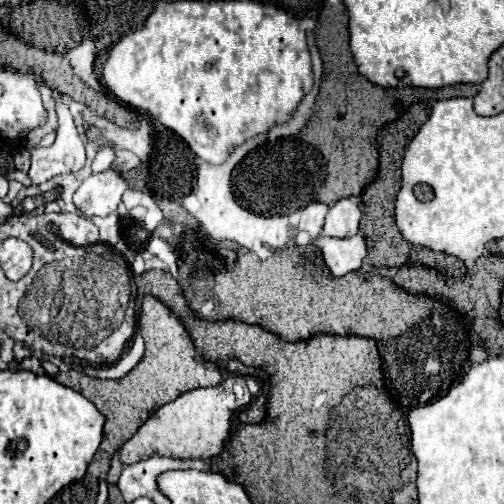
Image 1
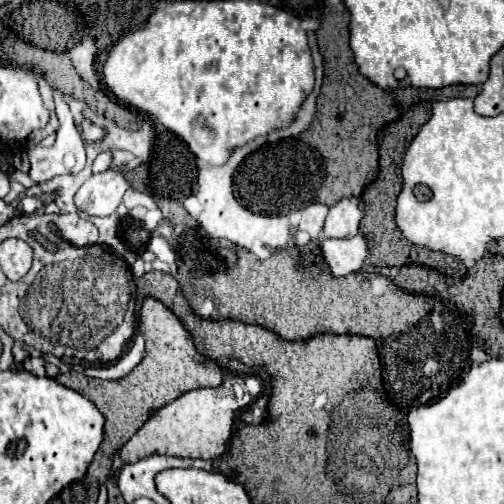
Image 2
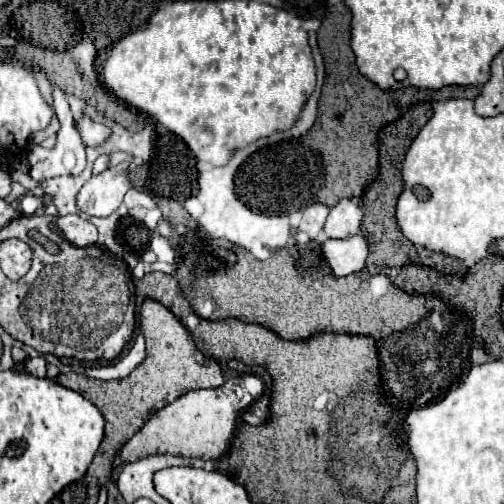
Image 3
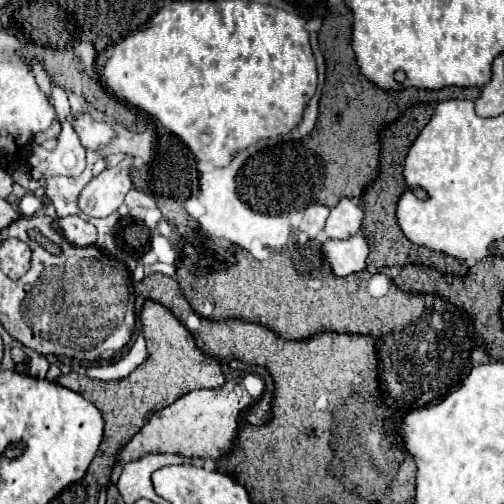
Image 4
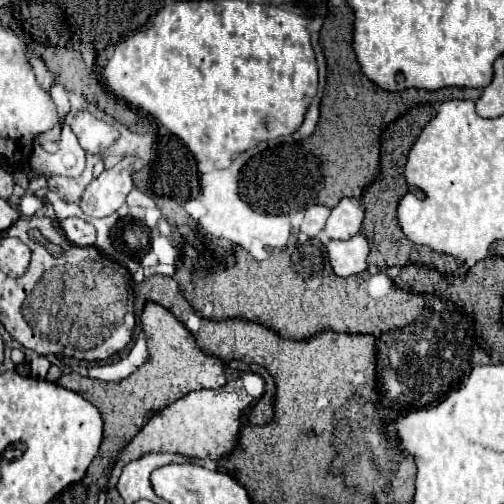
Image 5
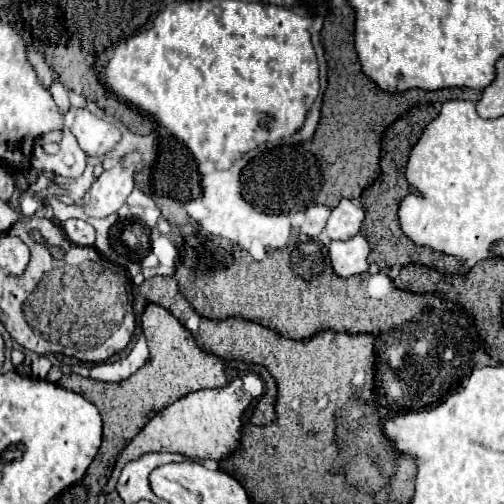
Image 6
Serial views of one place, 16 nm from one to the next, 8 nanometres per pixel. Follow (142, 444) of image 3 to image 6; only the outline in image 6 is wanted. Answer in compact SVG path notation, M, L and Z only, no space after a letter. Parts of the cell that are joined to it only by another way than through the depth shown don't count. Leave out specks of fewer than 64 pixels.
M240 378L228 382L224 388L190 392L184 398L160 410L122 450L120 462L136 460L148 452L178 452L188 458L222 460L224 456L234 452L240 442L240 418L250 402L252 396L244 392Z

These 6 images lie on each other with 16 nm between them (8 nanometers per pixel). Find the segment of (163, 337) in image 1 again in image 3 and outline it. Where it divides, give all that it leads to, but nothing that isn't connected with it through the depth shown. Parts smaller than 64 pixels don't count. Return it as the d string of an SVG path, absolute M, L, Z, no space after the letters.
M146 298L140 310L140 330L146 338L146 358L140 366L132 370L130 376L122 380L96 380L88 378L78 372L60 374L56 378L58 384L72 388L74 392L80 392L86 400L92 400L96 408L102 412L106 426L104 426L104 440L86 472L84 484L88 488L88 496L96 498L98 488L110 480L112 472L112 458L118 454L118 450L144 426L144 422L166 404L174 402L188 390L196 388L216 388L224 382L222 370L216 360L206 358L198 352L194 346L194 340L190 332L182 326L182 322L158 300Z

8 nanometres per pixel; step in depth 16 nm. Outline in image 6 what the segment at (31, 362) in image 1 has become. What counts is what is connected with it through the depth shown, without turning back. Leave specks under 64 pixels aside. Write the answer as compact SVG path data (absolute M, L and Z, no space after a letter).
M39 357L31 364L32 376L39 379L45 379L52 363L46 357Z

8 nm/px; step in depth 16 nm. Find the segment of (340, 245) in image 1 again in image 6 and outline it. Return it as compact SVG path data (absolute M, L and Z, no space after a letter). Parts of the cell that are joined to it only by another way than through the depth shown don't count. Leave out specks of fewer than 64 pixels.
M356 234L354 238L344 240L344 242L336 240L328 244L328 256L330 256L332 268L342 278L366 272L368 270L368 262L366 262L368 252L370 248L362 234Z

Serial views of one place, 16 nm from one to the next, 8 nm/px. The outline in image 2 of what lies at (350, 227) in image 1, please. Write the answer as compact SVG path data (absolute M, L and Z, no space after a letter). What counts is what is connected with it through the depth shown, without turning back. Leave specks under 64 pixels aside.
M359 197L342 198L338 204L334 204L326 216L324 236L328 238L356 236L362 220L360 201Z

